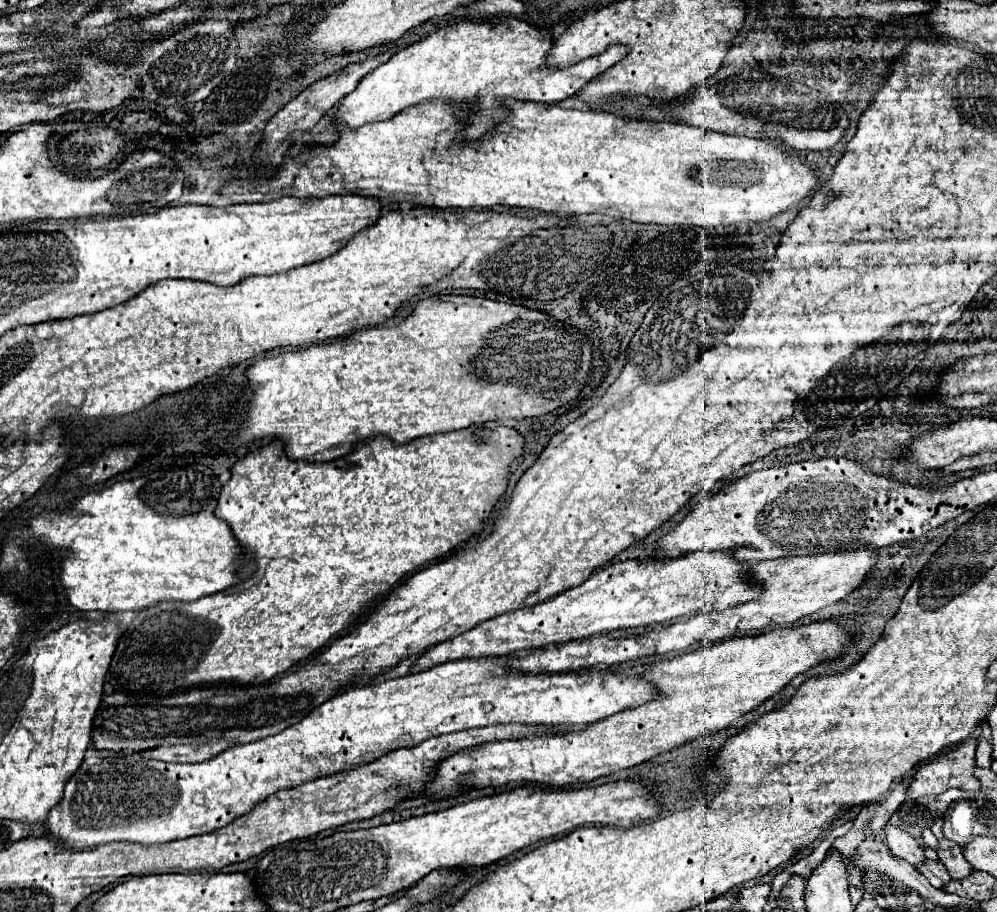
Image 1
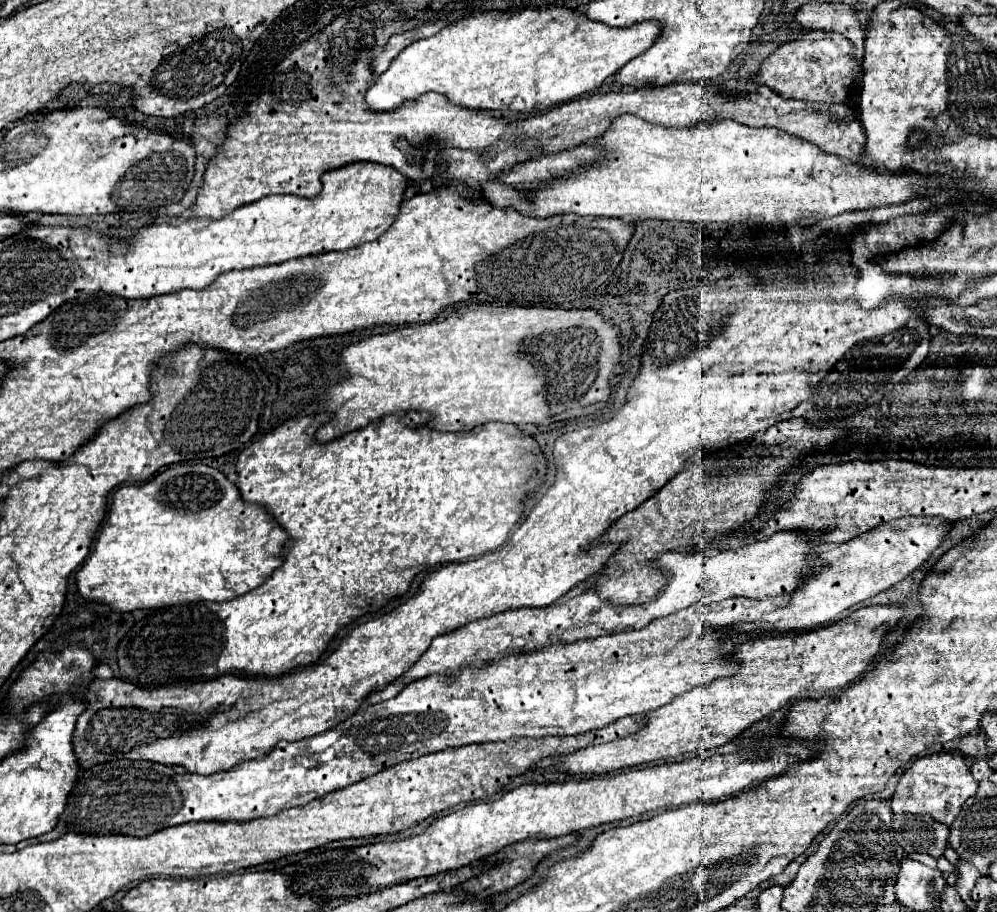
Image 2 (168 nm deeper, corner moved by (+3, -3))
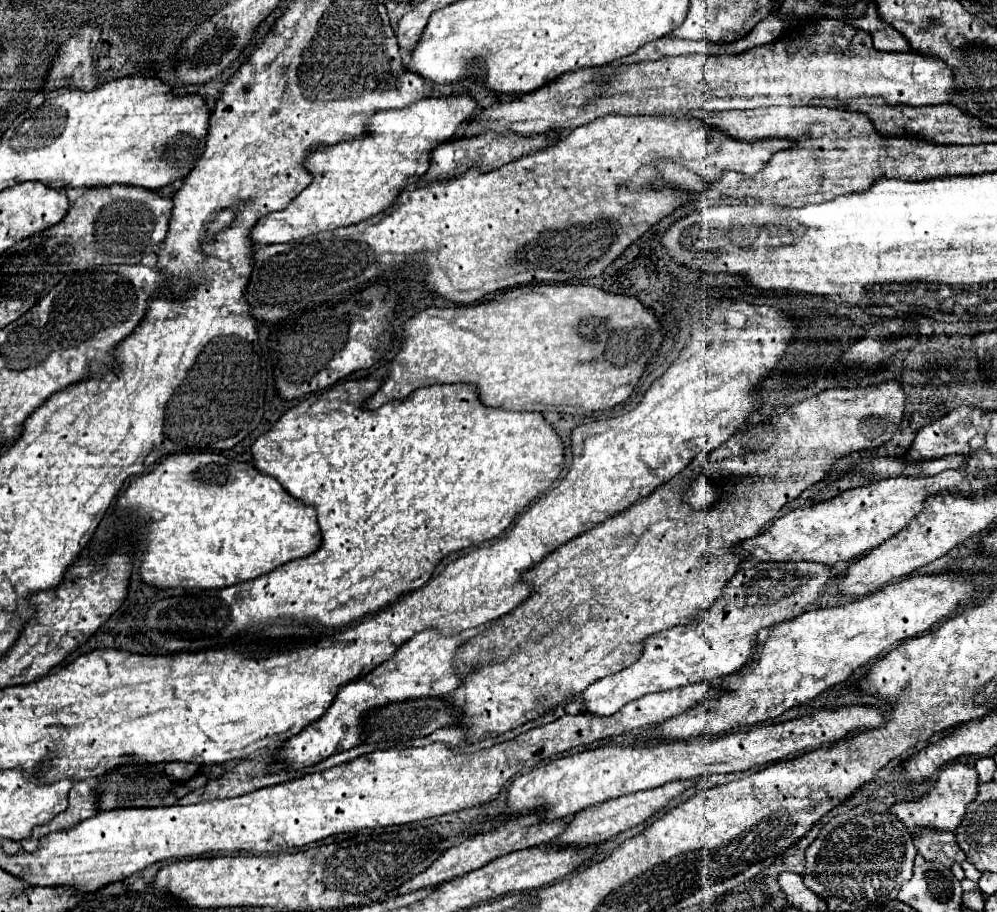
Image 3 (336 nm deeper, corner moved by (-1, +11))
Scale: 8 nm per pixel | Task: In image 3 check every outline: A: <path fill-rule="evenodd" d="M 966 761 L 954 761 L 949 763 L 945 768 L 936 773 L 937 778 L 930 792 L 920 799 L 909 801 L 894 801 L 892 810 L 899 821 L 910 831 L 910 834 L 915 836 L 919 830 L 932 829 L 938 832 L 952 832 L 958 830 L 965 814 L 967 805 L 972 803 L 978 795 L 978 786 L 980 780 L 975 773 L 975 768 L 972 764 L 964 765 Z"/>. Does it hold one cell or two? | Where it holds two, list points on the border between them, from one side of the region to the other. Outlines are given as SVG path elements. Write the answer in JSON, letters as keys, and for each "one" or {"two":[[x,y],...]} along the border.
{"A":"one"}

